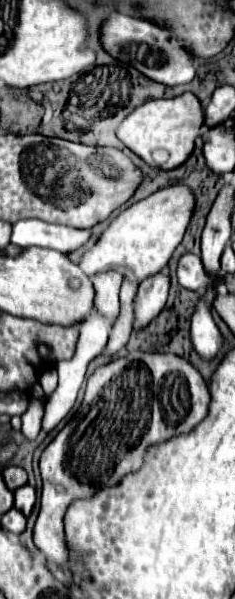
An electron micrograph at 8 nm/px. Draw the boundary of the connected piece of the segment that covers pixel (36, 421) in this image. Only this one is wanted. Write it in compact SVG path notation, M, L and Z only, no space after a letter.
M32 398L32 402L28 404L28 412L22 414L22 434L28 440L34 440L42 428L42 410L44 410L42 400L44 398Z

